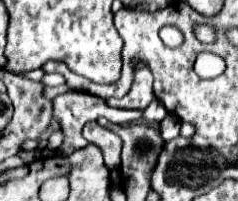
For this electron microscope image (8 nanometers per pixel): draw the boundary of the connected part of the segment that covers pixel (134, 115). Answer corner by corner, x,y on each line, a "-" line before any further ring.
69,91
55,97
55,117
61,121
63,131
67,135
63,143
63,153
73,153
77,149
87,147
89,143
81,135
81,129
87,121
95,121
97,117
111,119
113,123
133,123
143,119
143,111
139,109
115,109
109,107
103,99
87,93

